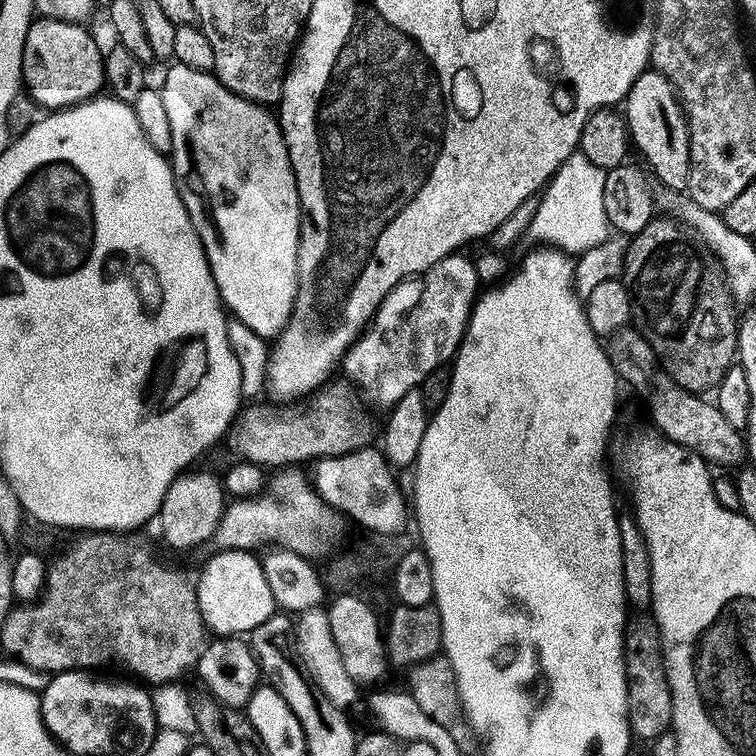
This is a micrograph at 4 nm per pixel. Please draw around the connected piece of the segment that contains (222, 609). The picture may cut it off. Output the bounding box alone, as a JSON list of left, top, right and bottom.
[194,548,278,637]

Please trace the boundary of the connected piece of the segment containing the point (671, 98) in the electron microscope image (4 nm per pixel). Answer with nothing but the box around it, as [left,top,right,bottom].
[626,70,692,189]

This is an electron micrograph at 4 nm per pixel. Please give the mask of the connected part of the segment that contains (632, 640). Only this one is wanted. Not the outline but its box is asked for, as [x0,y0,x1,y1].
[624,615,672,742]

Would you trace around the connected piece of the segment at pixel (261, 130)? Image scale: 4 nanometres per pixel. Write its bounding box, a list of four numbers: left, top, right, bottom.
[159,62,300,338]

